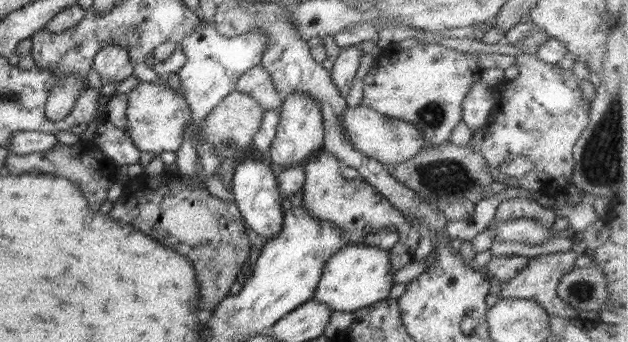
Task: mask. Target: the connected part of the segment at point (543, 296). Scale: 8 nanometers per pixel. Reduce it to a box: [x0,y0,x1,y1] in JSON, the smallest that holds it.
[500,249,579,318]

